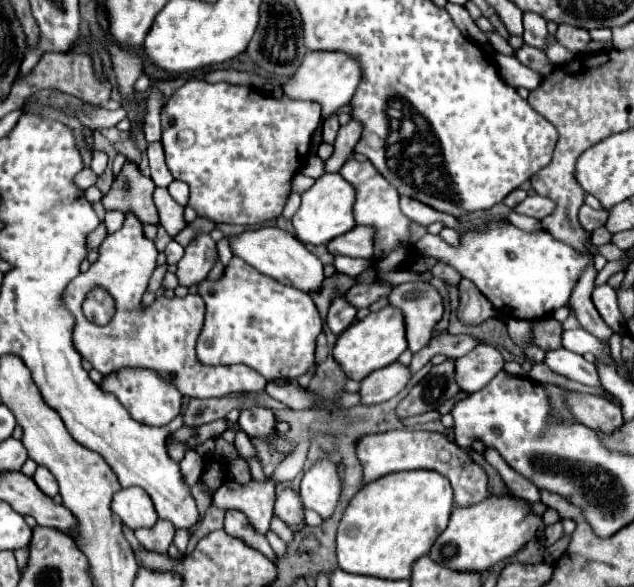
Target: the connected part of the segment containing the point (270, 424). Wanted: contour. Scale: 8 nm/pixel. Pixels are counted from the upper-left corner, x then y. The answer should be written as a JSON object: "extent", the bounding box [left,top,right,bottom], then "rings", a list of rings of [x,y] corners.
{"extent":[238,406,276,440],"rings":[[[262,406],[242,410],[238,424],[250,438],[268,438],[270,440],[270,436],[276,432],[274,414]]]}

